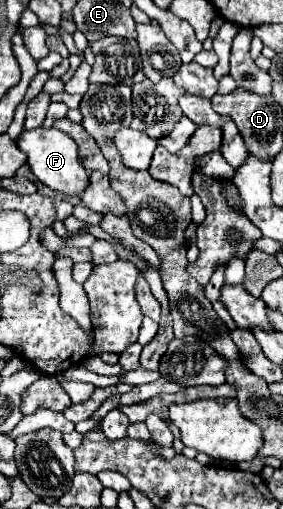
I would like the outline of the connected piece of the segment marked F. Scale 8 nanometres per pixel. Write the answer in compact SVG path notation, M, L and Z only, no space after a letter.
M46 128L24 130L18 138L18 148L28 156L28 164L30 164L32 174L42 184L46 184L48 188L52 188L56 192L62 192L62 194L76 196L88 186L88 174L86 174L86 170L82 168L82 164L78 160L76 142L68 134L64 134L56 128L50 128L50 130L46 130Z

